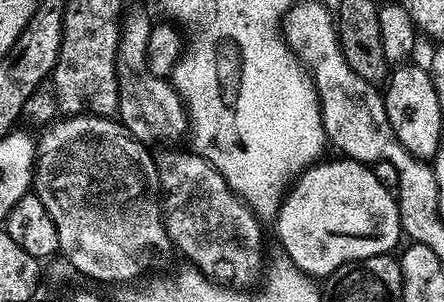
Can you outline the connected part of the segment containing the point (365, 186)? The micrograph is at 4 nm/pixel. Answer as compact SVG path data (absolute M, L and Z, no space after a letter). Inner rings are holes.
M324 158L304 168L295 177L296 185L289 192L287 189L280 210L274 217L280 244L284 247L285 254L292 259L289 261L309 278L327 278L334 268L348 264L352 260L365 260L371 256L391 253L392 247L402 240L400 205L393 189L382 186L382 182L374 178L367 163L356 158L339 159Z

